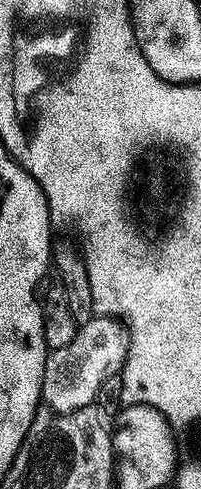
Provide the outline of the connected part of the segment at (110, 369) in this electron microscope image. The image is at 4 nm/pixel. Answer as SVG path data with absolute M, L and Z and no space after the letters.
M94 316L83 323L66 348L48 352L40 389L43 405L60 414L93 405L105 380L125 369L129 345L129 331L125 323L115 317Z

